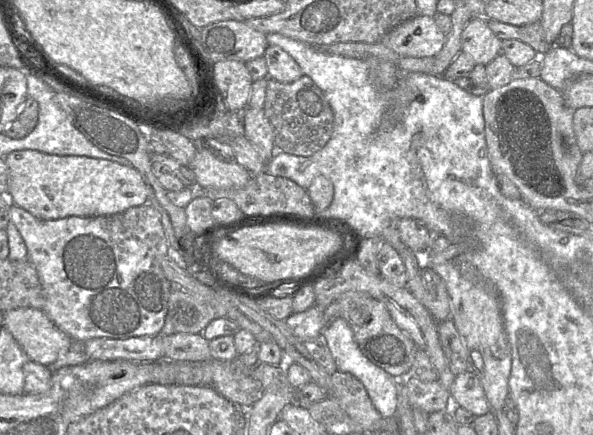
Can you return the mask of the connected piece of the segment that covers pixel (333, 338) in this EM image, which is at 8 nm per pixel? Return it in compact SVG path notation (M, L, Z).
M339 317L329 327L326 327L321 334L326 339L337 370L352 374L363 384L372 404L383 418L395 418L397 409L397 380L385 370L372 363L362 353L354 340L353 332L348 323L342 317Z

